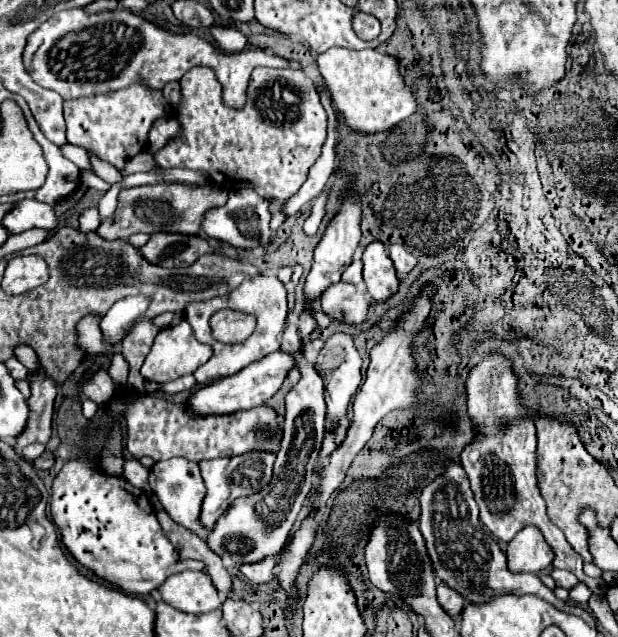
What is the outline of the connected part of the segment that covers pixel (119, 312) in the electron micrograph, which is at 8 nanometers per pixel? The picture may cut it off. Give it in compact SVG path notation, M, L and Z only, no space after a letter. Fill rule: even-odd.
M128 296L128 298L118 300L100 322L104 342L120 344L124 340L124 336L132 330L134 320L146 308L148 308L148 298L142 298L142 296Z

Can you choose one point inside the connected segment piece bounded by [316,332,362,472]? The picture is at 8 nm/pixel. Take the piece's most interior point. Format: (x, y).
(339, 363)

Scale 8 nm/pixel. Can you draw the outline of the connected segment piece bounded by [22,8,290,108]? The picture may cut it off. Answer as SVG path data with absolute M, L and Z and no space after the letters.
M80 8L76 10L64 10L54 14L50 20L46 20L38 30L34 30L28 36L24 56L22 56L26 72L32 76L32 80L44 88L50 88L58 92L64 100L80 98L80 96L94 96L94 94L108 94L114 90L128 88L132 84L146 84L152 90L162 90L168 82L180 80L192 66L208 66L216 72L216 78L223 87L222 98L228 106L240 108L246 100L246 86L250 72L256 66L272 66L272 68L286 68L290 66L288 60L262 50L262 48L248 48L238 54L226 54L212 42L192 36L192 34L170 34L160 30L158 26L142 20L140 16L118 8L114 12L102 12L102 14L88 14Z

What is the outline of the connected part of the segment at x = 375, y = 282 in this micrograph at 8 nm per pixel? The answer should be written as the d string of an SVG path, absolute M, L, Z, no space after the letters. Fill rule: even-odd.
M378 240L370 242L364 248L362 262L364 262L364 280L368 286L368 294L376 302L388 300L398 290L398 278L386 246Z

